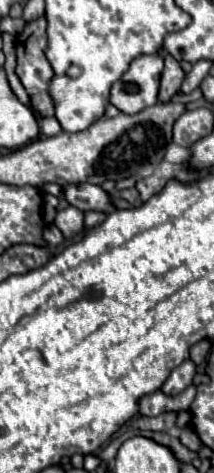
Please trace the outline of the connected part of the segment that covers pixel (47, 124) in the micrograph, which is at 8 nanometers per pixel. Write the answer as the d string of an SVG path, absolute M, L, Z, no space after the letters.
M46 117L46 119L40 121L40 133L42 133L42 135L50 137L50 135L58 135L60 131L62 131L62 129L60 129L60 125L58 125L58 121L56 121L54 117Z

